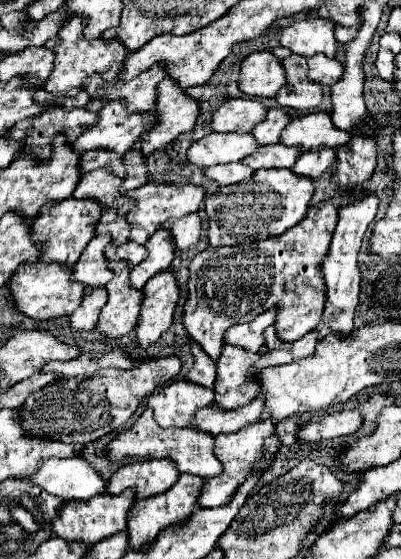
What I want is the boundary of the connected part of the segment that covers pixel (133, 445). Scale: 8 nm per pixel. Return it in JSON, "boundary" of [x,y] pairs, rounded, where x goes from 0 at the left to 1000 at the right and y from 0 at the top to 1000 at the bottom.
{"boundary":[[[364,730],[334,762],[309,769],[299,780],[289,780],[264,798],[264,819],[279,826],[299,826],[304,834],[329,830],[334,819],[339,823],[424,819],[429,826],[439,826],[444,844],[484,848],[499,855],[529,855],[529,852],[549,852],[549,841],[554,841],[549,826],[539,826],[539,819],[529,812],[529,791],[534,791],[529,776],[499,776],[494,769],[479,769],[479,766],[409,769],[409,766],[389,762],[389,751],[379,748],[379,733]]]}

